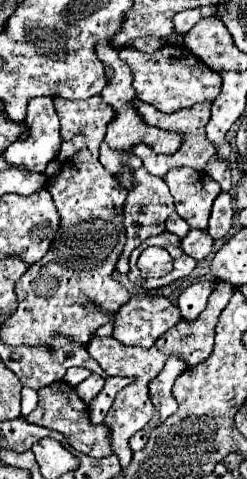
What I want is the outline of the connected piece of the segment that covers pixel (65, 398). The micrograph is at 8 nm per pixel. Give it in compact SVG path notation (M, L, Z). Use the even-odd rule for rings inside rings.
M57 381L51 383L43 389L39 389L39 405L37 409L27 417L29 423L47 427L47 429L55 429L61 431L67 439L67 443L75 449L81 451L89 457L105 457L105 455L113 455L111 449L111 441L109 441L109 427L105 427L105 423L93 425L89 419L89 407L87 403L77 395L75 387L71 387L69 383Z

